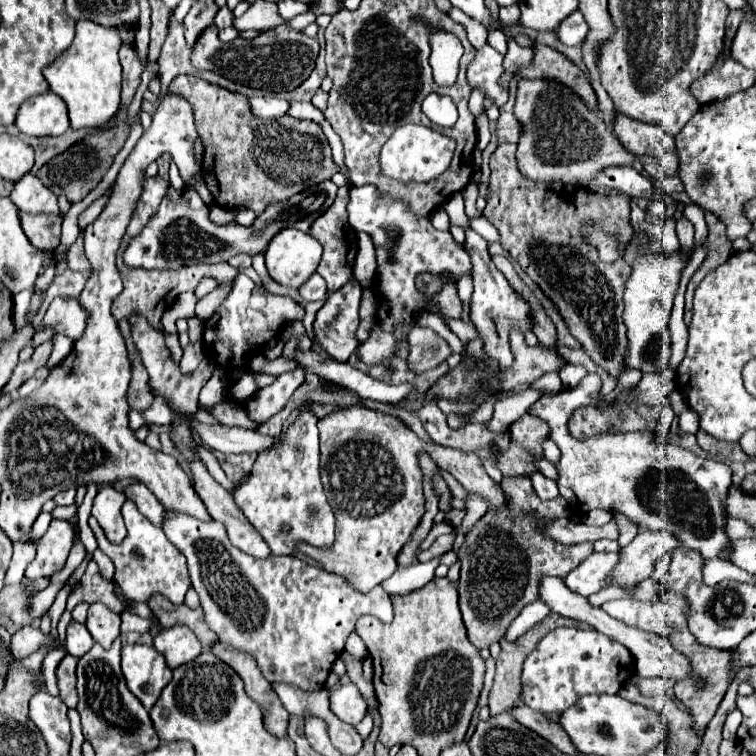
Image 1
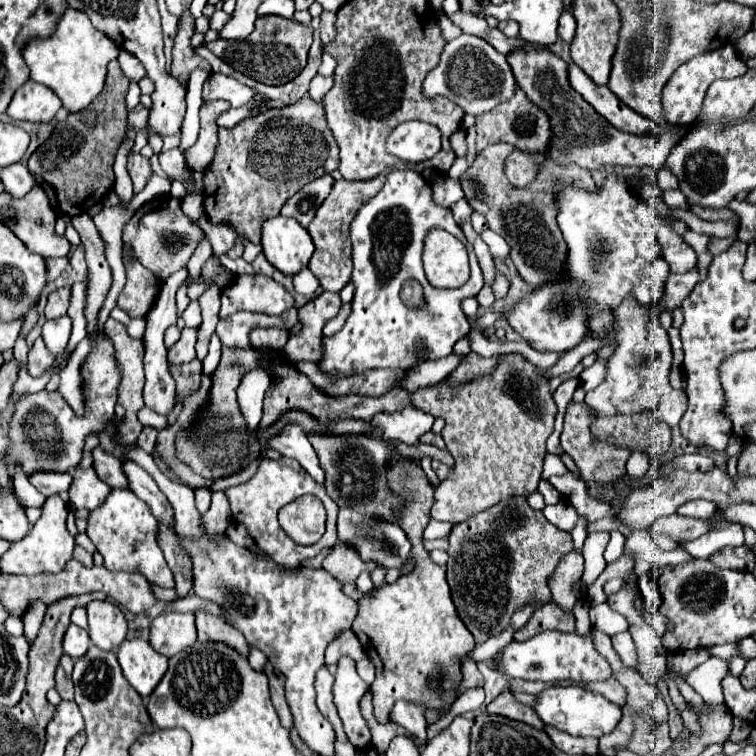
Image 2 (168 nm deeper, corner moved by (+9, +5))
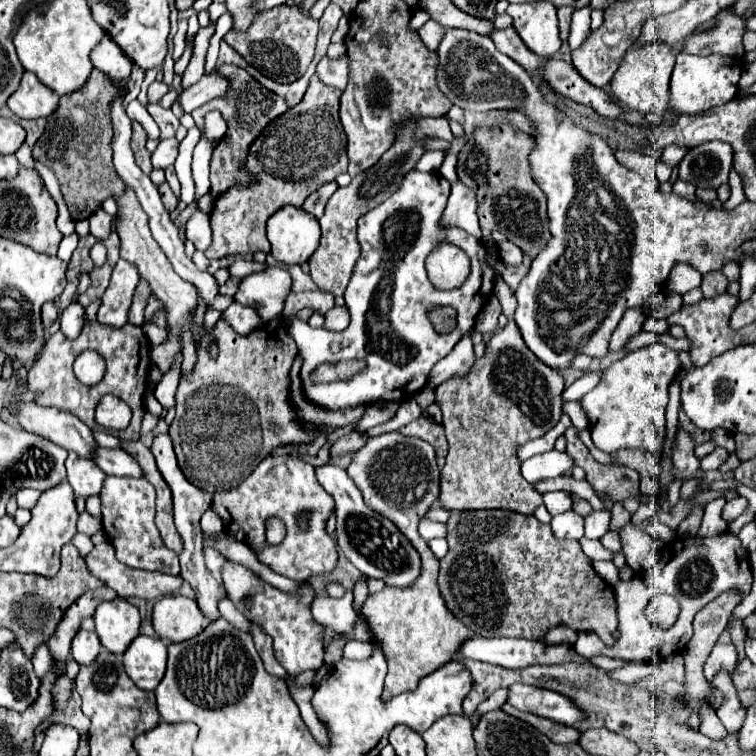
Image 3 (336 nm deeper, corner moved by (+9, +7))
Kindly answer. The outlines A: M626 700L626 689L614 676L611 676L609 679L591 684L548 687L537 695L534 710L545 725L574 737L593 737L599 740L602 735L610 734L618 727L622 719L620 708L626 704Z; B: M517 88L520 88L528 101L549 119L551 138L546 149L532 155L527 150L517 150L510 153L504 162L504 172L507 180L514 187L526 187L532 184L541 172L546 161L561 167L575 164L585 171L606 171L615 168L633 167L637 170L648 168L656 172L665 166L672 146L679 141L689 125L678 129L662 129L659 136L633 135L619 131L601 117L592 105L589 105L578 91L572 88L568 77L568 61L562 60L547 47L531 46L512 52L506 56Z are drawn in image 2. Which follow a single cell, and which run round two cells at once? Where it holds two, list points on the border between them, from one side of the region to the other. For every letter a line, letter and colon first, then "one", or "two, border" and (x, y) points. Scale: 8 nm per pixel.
A: two, border (578, 686), (599, 692), (621, 705)
B: one

